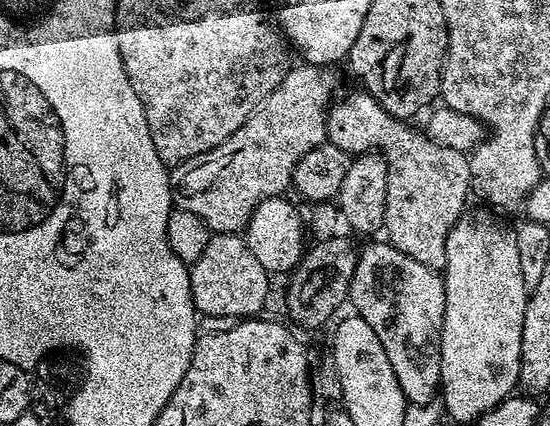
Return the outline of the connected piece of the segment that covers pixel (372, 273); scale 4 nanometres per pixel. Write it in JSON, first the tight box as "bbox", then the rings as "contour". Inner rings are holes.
{"bbox":[348,241,445,404],"contour":[[[388,241],[369,243],[366,247],[362,246],[360,248],[357,256],[355,273],[351,277],[351,285],[349,286],[348,302],[351,304],[351,307],[353,303],[352,310],[356,314],[361,315],[363,321],[367,321],[367,325],[371,325],[371,329],[375,329],[379,341],[383,341],[383,349],[387,349],[387,359],[391,361],[391,367],[395,369],[395,375],[399,377],[399,385],[403,389],[406,400],[410,404],[425,404],[433,401],[441,387],[441,330],[443,329],[443,317],[445,316],[444,278],[434,268],[428,267],[427,265],[419,265],[419,261],[407,257],[407,253],[399,253],[399,249],[395,249],[393,244]]]}

